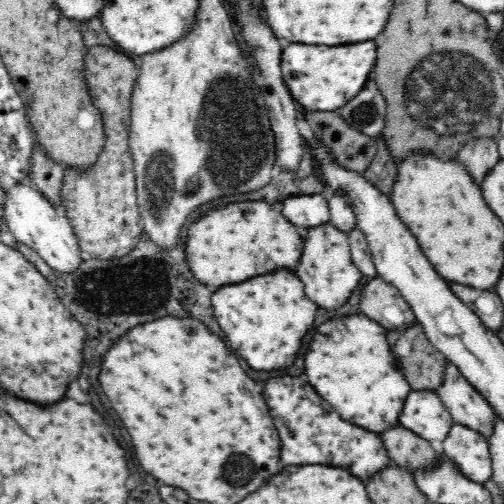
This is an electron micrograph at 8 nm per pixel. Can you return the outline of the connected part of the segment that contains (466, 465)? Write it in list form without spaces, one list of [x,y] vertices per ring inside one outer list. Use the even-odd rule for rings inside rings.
[[[454,424],[448,434],[448,438],[439,445],[443,449],[445,459],[455,464],[455,467],[468,479],[476,484],[488,482],[492,476],[491,458],[489,455],[489,444],[479,433]]]

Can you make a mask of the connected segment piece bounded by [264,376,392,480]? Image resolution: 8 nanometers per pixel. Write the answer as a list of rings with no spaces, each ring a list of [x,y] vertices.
[[[272,378],[264,388],[264,400],[270,406],[270,414],[280,432],[282,440],[282,462],[286,466],[308,466],[324,464],[344,468],[360,480],[372,478],[374,474],[392,465],[388,451],[380,435],[360,430],[344,422],[328,402],[324,402],[310,384],[300,378]]]

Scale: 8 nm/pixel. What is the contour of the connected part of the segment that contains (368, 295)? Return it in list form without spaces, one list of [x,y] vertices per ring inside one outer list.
[[[380,277],[369,280],[362,288],[360,310],[387,332],[406,330],[417,320],[401,292]]]

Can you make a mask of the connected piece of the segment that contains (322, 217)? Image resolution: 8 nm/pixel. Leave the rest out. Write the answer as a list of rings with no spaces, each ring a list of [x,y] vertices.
[[[320,194],[292,196],[284,202],[284,216],[302,230],[310,230],[329,222],[328,201]]]

